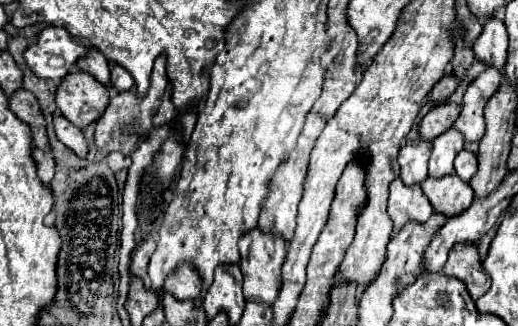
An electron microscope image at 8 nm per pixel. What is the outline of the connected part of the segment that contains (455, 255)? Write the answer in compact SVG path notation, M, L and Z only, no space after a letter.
M455 245L449 253L447 263L443 265L443 273L461 279L467 285L467 291L473 297L473 301L477 301L489 289L489 279L485 279L483 285L475 283L473 279L473 269L479 267L481 267L481 259L477 245Z

